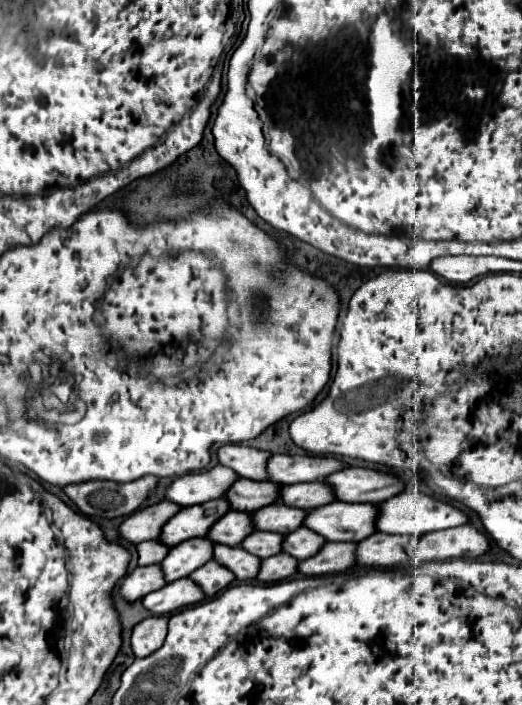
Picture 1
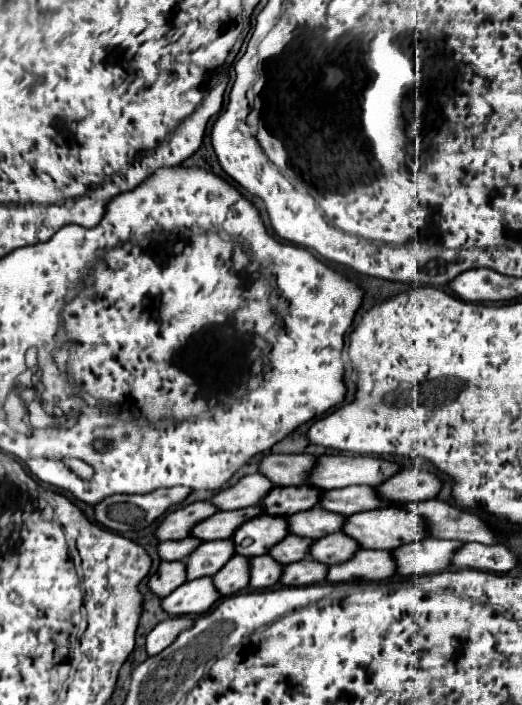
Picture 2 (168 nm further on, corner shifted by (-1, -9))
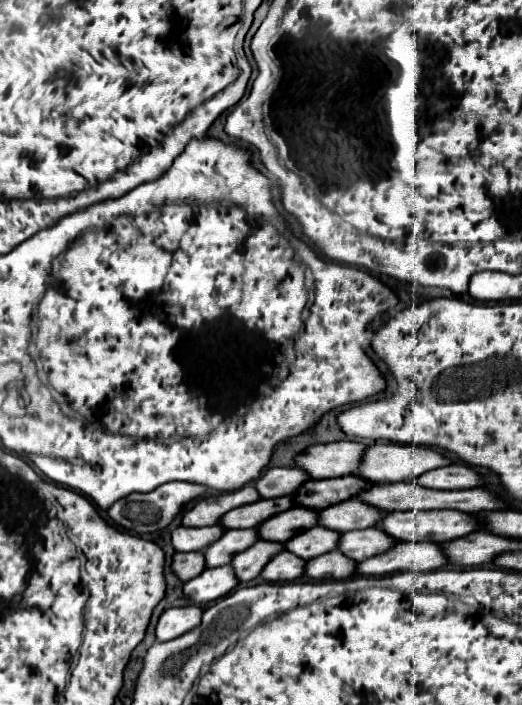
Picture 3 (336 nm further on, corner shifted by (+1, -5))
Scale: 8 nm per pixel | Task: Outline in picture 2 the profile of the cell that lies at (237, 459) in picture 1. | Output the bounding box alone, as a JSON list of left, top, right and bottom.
[260,454,316,486]

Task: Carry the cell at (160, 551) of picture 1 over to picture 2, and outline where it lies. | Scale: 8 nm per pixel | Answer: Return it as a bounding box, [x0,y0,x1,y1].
[158,536,202,560]

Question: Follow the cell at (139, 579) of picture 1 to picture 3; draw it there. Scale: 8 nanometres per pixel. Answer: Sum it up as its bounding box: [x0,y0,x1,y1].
[172,552,204,582]

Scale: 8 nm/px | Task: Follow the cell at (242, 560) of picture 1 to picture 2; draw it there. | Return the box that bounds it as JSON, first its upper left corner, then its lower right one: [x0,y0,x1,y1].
[250,554,282,588]

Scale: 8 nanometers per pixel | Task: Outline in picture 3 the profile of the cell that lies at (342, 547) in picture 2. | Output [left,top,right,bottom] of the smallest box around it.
[338,528,394,560]

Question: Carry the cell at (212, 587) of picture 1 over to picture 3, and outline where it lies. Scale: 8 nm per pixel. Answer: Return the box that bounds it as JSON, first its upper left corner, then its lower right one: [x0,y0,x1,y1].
[230,540,284,582]

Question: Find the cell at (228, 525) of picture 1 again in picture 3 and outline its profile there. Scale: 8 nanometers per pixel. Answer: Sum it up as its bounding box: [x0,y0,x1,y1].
[256,508,316,542]

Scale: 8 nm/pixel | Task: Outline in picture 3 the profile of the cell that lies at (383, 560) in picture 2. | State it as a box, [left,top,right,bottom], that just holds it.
[356,542,446,576]

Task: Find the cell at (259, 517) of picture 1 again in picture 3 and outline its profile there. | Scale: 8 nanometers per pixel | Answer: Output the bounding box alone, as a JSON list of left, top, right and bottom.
[318,500,382,534]

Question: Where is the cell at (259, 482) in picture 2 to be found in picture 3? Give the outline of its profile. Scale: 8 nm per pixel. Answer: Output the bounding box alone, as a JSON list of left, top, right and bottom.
[254,468,306,498]

